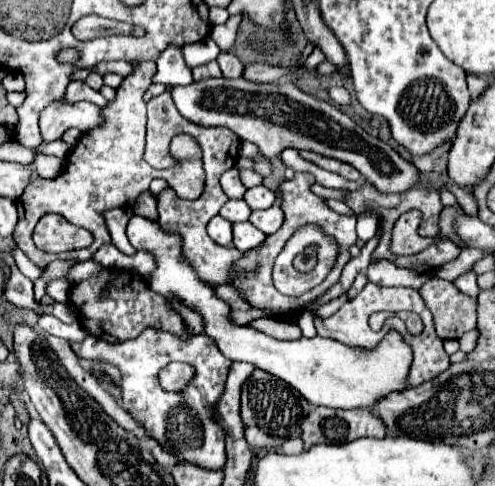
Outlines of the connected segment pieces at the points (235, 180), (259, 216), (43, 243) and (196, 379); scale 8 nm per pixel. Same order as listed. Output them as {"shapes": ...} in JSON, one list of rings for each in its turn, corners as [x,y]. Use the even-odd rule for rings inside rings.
{"shapes":[[[[236,168],[226,170],[222,174],[222,178],[220,178],[220,184],[222,184],[222,190],[226,192],[228,198],[242,198],[244,192],[246,192],[246,188],[240,182],[240,176],[238,176],[238,170]]],[[[272,206],[266,210],[256,210],[250,214],[250,222],[262,230],[264,234],[274,234],[282,222],[284,222],[284,212],[280,210],[280,206]]],[[[46,214],[34,228],[34,244],[46,252],[62,252],[74,248],[86,248],[92,242],[92,234],[58,214]]],[[[148,326],[138,338],[126,342],[106,342],[94,336],[88,336],[82,344],[72,344],[74,352],[88,360],[116,362],[122,370],[122,408],[154,438],[166,452],[172,452],[176,458],[190,462],[206,470],[218,470],[226,464],[226,432],[218,426],[214,410],[218,400],[224,394],[226,376],[232,366],[232,360],[224,358],[212,338],[206,334],[184,336],[170,334]],[[172,360],[186,362],[194,366],[194,376],[182,392],[166,392],[158,382],[158,372]]]]}

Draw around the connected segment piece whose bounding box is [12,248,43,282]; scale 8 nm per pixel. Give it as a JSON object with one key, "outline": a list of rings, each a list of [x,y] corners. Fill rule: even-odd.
{"outline":[[[19,248],[13,250],[12,257],[19,270],[31,281],[34,282],[41,276],[43,269],[36,266]]]}

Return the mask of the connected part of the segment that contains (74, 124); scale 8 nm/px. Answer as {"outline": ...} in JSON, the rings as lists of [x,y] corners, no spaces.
{"outline":[[[60,98],[58,102],[52,102],[46,110],[42,110],[40,130],[44,142],[52,142],[58,140],[68,128],[78,128],[80,132],[84,132],[96,128],[100,120],[100,108],[96,104],[88,101],[68,104],[64,98]]]}

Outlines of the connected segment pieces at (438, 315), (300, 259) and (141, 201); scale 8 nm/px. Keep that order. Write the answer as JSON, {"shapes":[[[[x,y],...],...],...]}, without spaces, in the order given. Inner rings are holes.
{"shapes":[[[[432,278],[428,280],[422,288],[420,288],[422,300],[426,302],[426,308],[432,312],[434,316],[434,326],[436,326],[436,334],[446,340],[446,338],[460,338],[464,332],[476,328],[476,300],[464,296],[454,282],[442,280],[442,278]]],[[[314,246],[306,248],[306,250],[303,253],[297,255],[294,260],[295,268],[302,273],[313,270],[316,263],[317,263],[317,258]],[[306,256],[308,256],[307,262],[305,260]]],[[[150,190],[148,192],[142,192],[140,196],[136,199],[136,204],[132,206],[132,210],[134,214],[140,214],[140,216],[144,216],[144,218],[148,218],[148,220],[158,220],[158,212],[156,212],[156,200],[152,198],[152,194],[150,194]]]]}

